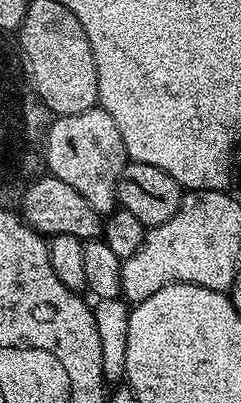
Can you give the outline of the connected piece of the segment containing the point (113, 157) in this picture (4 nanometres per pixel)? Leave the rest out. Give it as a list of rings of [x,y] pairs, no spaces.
[[[100,106],[87,112],[57,117],[51,123],[44,145],[44,164],[49,175],[68,182],[94,209],[103,214],[114,211],[118,204],[118,183],[120,174],[126,168],[128,157],[124,138],[108,114]]]

